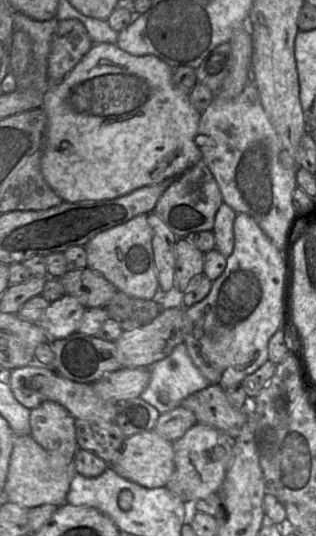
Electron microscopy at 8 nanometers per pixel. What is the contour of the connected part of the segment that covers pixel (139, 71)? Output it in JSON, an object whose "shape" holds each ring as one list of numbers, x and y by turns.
{"shape":[[99,43,93,44,91,49,86,53,86,55,76,64,76,66,66,75,64,79,59,81,57,84,53,84,44,96,44,101,42,105,42,109,44,110,47,116,47,130,46,130,46,138,44,143,44,150,41,158,41,172,46,180,47,184,51,187,51,189,65,202,81,202,81,201,99,201,99,200,110,200,114,199,126,194,133,192,134,190,144,187,147,185,155,185,161,183,167,179,175,179,181,174,183,174,186,170,195,165,199,160,202,159,202,154,200,151,200,147,195,144,195,137,197,135,197,130,199,126,199,121,201,118,201,113,199,113,190,103,189,94,182,93,181,91,174,88,172,84,172,76,174,69,170,67,168,64,163,62,156,56,153,55,145,55,145,56,134,56,123,50,121,50,115,44,109,43]]}

